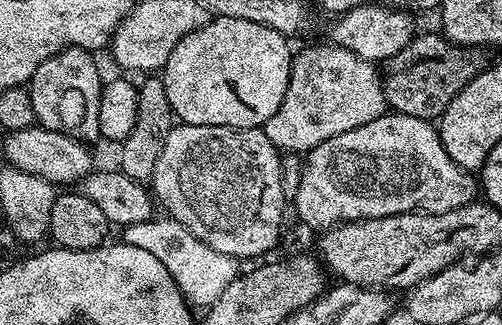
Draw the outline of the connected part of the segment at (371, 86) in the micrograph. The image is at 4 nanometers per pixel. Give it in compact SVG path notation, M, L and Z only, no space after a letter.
M330 42L307 48L304 52L296 51L285 98L277 114L263 125L262 132L275 148L284 153L306 154L325 142L325 138L333 138L337 134L345 134L345 130L373 122L384 115L387 108L383 77L380 69L375 68L378 67L372 61Z

